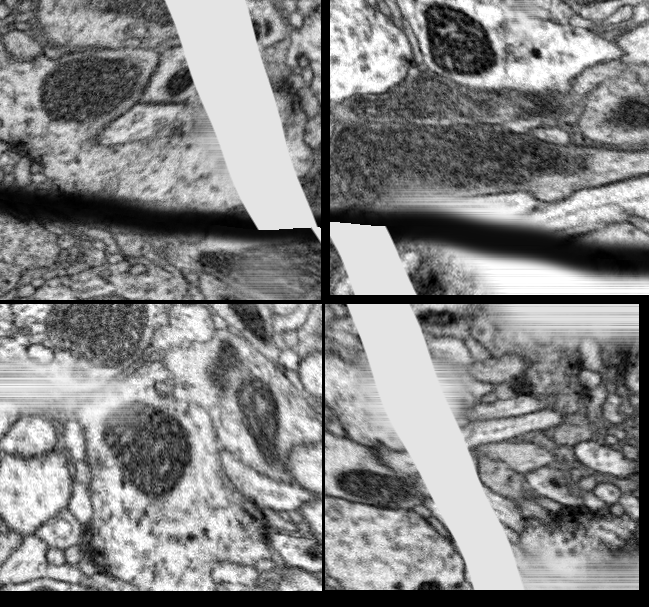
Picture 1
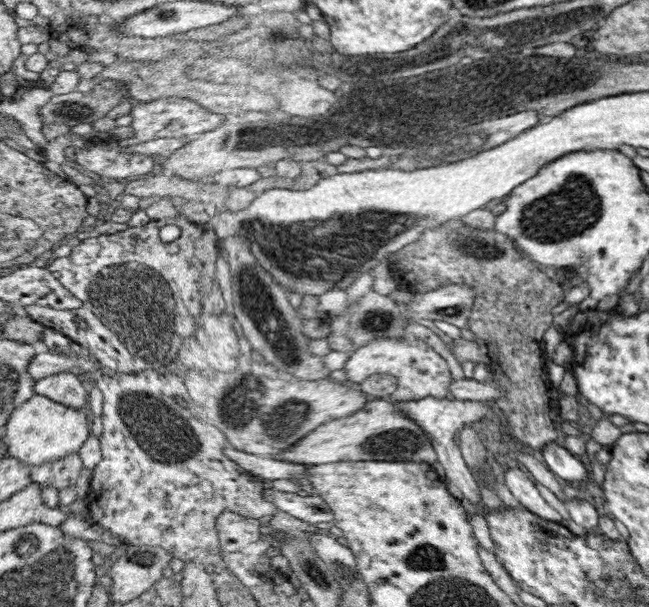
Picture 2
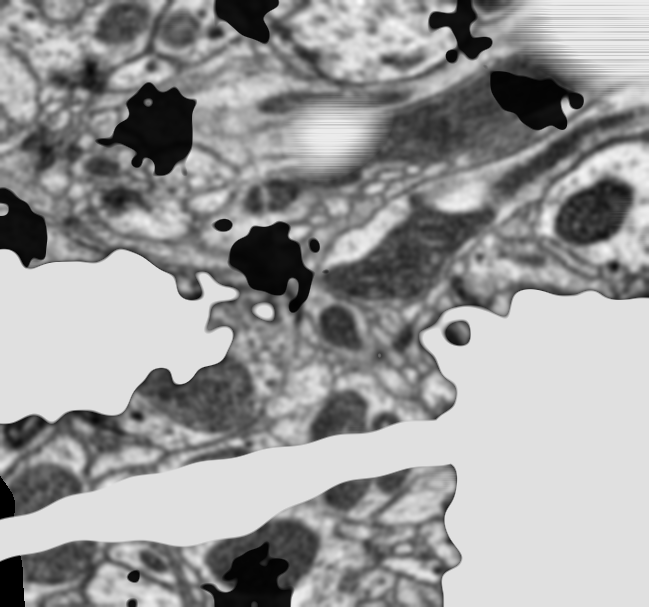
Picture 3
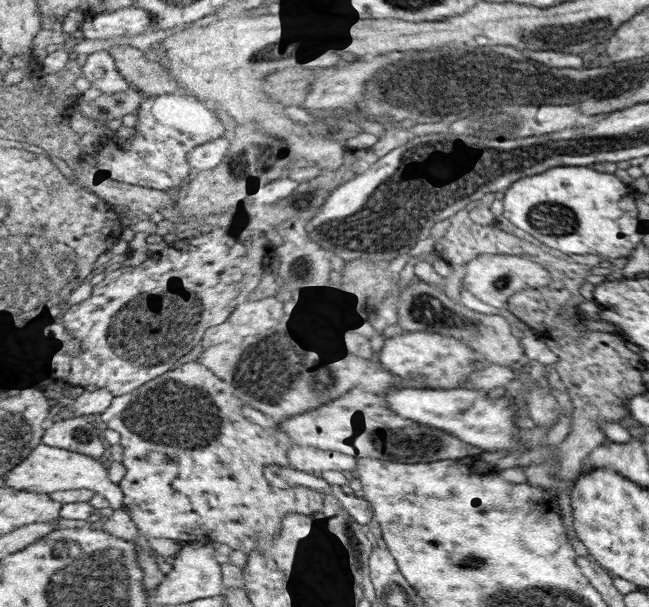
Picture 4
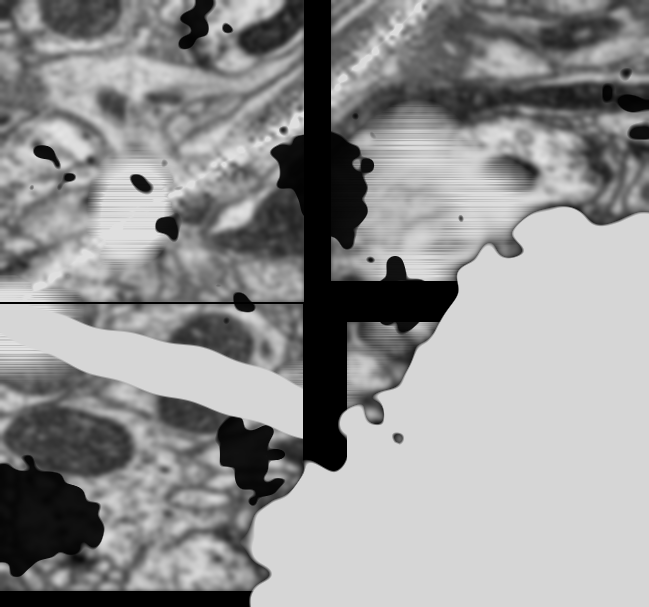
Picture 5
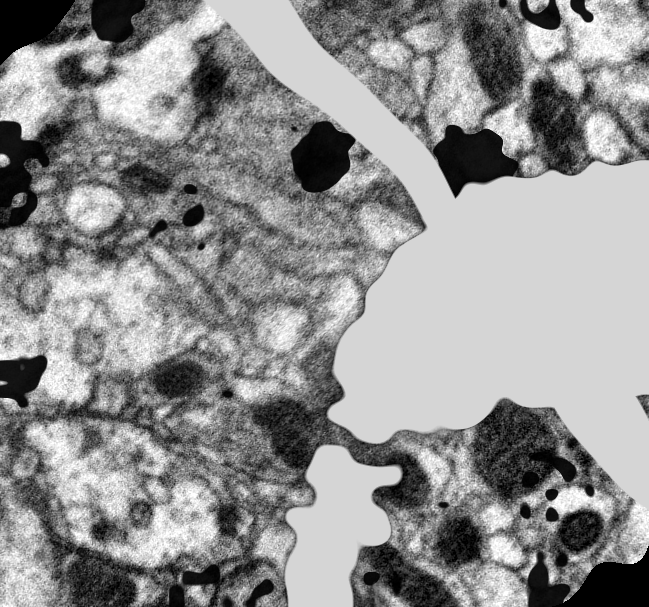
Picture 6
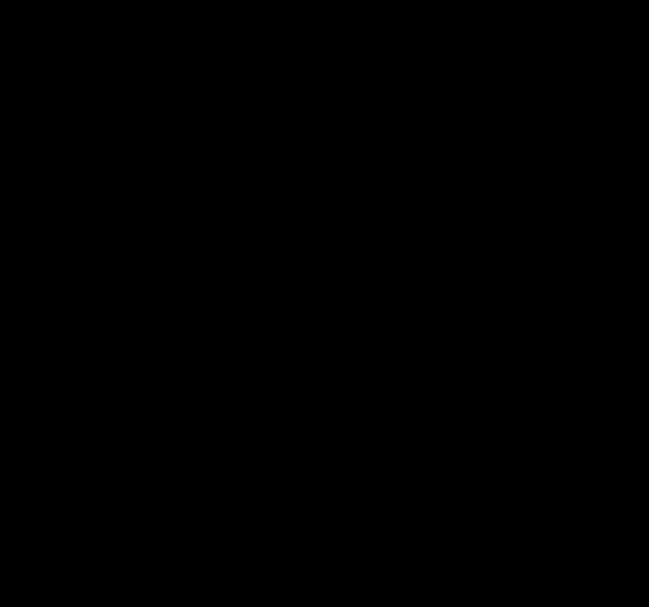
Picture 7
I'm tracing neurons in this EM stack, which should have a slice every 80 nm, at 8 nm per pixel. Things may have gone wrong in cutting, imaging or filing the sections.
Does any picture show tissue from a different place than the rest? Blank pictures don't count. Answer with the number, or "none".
6

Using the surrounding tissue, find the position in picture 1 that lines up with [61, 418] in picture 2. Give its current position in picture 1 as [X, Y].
[36, 478]

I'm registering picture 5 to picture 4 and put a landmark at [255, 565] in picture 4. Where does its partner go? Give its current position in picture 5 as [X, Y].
[142, 584]

